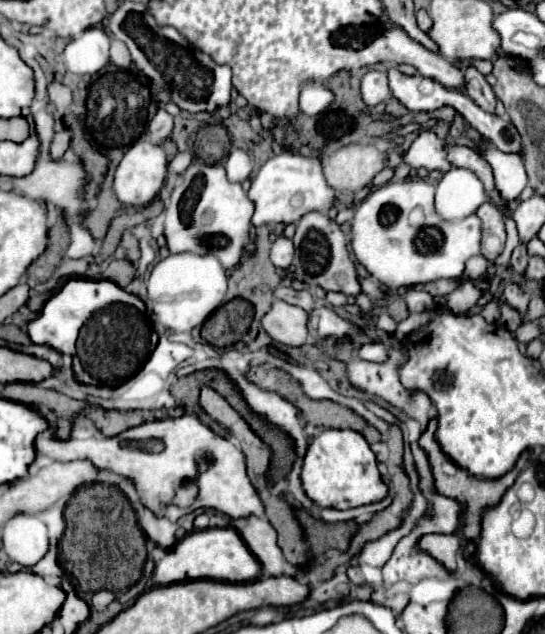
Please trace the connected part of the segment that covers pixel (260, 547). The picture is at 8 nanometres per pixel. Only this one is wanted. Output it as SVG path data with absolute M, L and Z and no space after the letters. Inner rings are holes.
M255 515L241 517L233 521L233 527L263 565L265 577L283 575L285 557L281 553L281 547L277 545L277 533L275 529L271 529L267 517L255 517Z

